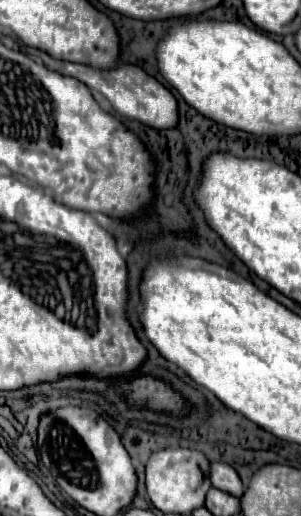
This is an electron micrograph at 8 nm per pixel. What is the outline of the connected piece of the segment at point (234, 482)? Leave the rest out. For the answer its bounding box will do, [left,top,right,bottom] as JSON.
[210,462,244,498]

